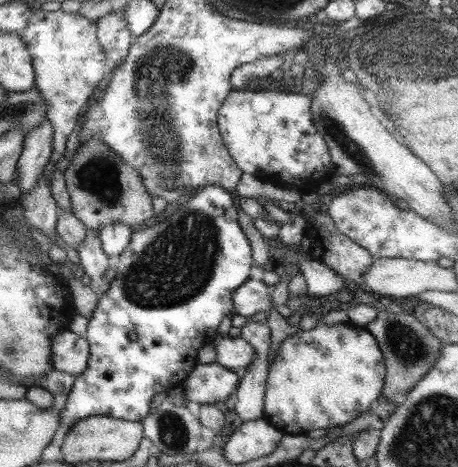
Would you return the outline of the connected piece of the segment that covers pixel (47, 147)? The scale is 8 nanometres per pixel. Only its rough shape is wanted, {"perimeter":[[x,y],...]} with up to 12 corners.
{"perimeter":[[47,118],[24,136],[17,186],[29,192],[47,172],[51,123]]}

